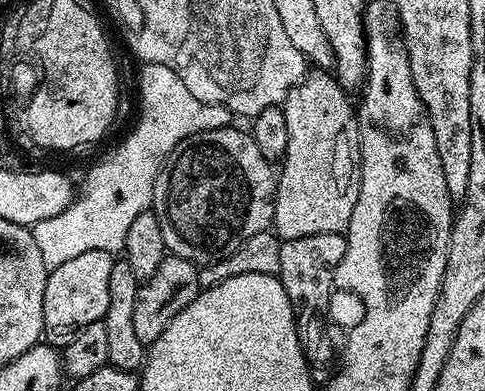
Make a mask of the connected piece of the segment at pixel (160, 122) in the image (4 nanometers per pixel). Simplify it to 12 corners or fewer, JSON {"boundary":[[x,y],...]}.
{"boundary":[[139,67],[140,118],[66,211],[31,226],[50,271],[119,254],[170,151],[223,129],[170,67]]}

